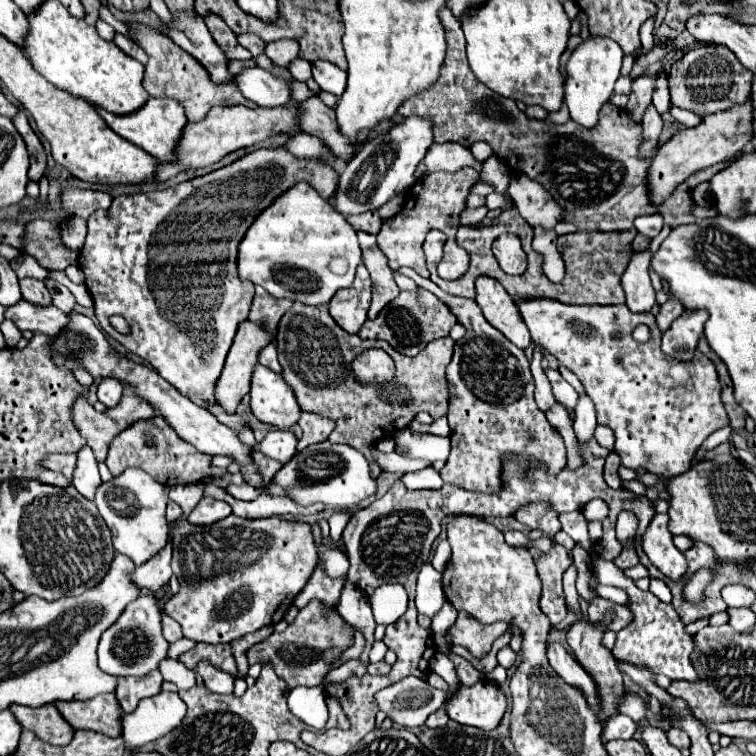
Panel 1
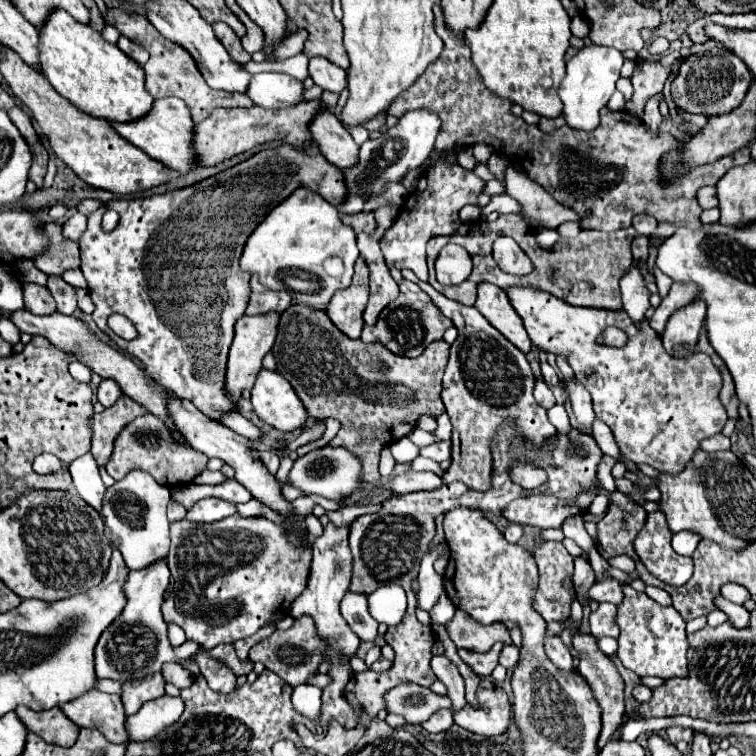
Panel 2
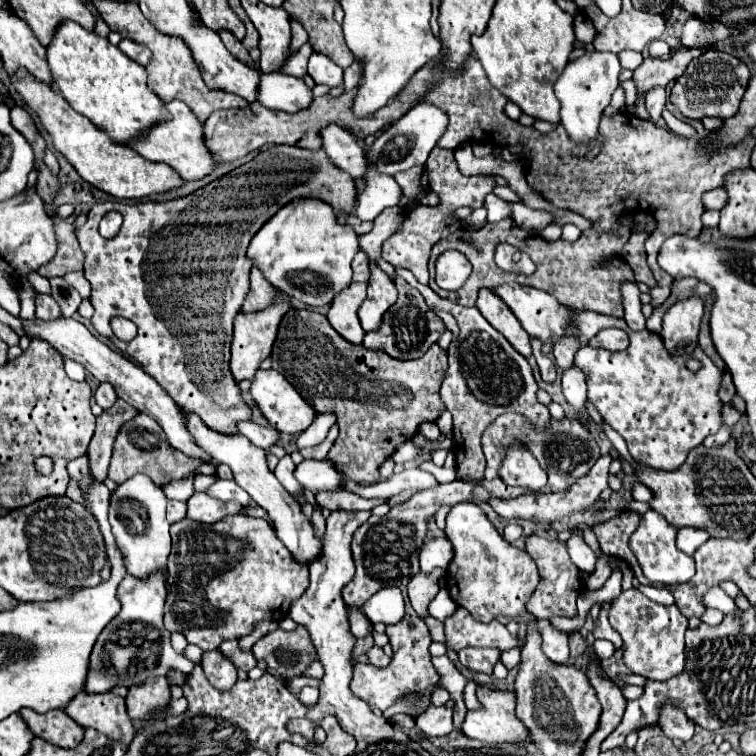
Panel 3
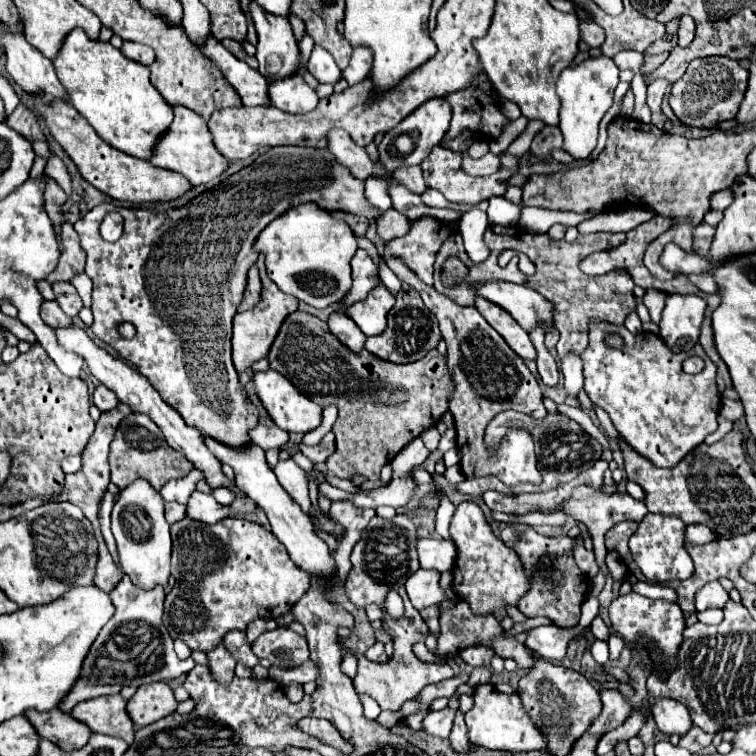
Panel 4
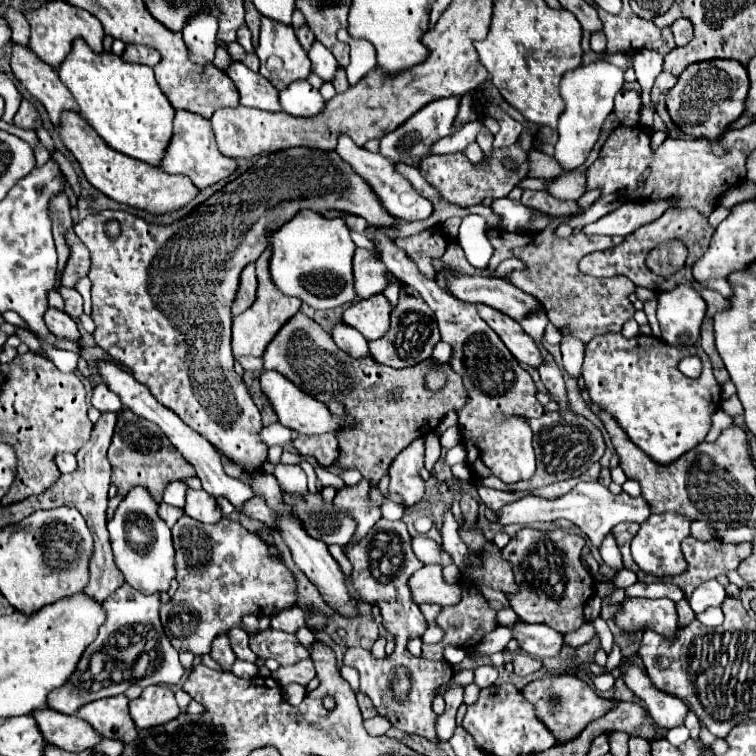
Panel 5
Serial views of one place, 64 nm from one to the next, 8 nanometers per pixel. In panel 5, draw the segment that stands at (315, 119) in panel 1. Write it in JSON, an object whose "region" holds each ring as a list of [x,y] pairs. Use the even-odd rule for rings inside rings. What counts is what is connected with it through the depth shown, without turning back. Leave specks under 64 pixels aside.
{"region":[[[340,134],[340,136],[338,136],[336,152],[338,152],[338,156],[340,156],[344,162],[348,162],[348,164],[352,166],[352,170],[354,170],[358,176],[362,176],[362,178],[374,188],[374,192],[376,192],[378,198],[382,200],[384,208],[386,208],[392,216],[404,218],[404,220],[424,220],[433,213],[432,202],[426,200],[424,196],[420,196],[420,194],[412,188],[412,184],[394,170],[394,164],[390,164],[390,160],[386,160],[382,154],[374,154],[374,152],[370,152],[370,150],[366,150],[366,148],[356,146],[346,134]]]}

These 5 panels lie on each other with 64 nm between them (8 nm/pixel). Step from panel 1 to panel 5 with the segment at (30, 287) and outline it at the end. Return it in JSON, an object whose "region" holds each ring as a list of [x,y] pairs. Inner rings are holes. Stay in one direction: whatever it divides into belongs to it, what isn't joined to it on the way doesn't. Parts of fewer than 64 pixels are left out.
{"region":[[[48,306],[46,314],[44,314],[44,322],[46,322],[48,330],[52,334],[56,334],[58,338],[62,338],[62,336],[78,338],[80,336],[80,332],[76,328],[76,322],[66,312],[62,312],[62,310],[54,308],[54,306]]]}

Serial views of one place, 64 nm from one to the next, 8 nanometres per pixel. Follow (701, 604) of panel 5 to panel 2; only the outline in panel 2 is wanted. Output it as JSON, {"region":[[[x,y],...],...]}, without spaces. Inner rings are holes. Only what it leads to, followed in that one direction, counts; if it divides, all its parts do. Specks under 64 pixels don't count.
{"region":[[[722,596],[718,598],[718,606],[722,612],[728,614],[728,620],[732,622],[734,628],[746,628],[748,622],[750,622],[750,612],[744,608],[744,606],[738,606],[738,604],[732,604],[728,600],[724,600]]]}

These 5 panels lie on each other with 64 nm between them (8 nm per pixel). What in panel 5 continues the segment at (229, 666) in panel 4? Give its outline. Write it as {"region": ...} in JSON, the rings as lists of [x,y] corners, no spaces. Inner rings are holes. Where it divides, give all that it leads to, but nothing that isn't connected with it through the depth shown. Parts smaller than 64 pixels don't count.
{"region":[[[226,634],[218,636],[218,640],[214,640],[210,656],[220,664],[220,668],[224,672],[230,672],[232,670],[232,664],[236,662],[236,656],[234,656],[234,652],[230,648],[230,642],[228,642],[228,636]]]}

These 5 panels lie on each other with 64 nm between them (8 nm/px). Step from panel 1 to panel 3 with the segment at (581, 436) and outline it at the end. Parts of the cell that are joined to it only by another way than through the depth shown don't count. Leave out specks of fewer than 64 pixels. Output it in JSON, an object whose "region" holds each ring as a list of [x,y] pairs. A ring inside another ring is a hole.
{"region":[[[570,368],[562,374],[562,392],[566,396],[566,400],[570,402],[570,406],[576,410],[576,414],[582,420],[588,420],[588,396],[586,396],[586,380],[582,376],[582,372],[578,372],[578,368]]]}

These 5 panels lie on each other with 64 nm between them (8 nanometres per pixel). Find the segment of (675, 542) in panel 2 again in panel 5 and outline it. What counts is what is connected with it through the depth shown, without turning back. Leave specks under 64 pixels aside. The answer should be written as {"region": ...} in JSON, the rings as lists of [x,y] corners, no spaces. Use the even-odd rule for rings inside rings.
{"region":[[[696,520],[696,522],[692,522],[692,526],[690,526],[690,536],[696,538],[696,540],[710,540],[710,538],[714,538],[714,530],[710,528],[708,522]]]}

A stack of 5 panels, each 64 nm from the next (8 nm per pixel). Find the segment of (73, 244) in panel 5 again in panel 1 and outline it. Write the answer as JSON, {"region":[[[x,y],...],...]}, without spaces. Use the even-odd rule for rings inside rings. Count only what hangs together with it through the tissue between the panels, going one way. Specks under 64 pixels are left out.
{"region":[[[40,218],[28,222],[24,228],[24,252],[50,270],[64,270],[78,258],[76,252],[60,244],[54,224]]]}

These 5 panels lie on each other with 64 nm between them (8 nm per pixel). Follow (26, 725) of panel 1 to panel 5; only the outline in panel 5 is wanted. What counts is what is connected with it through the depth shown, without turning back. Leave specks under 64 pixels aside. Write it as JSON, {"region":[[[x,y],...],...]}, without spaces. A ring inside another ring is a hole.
{"region":[[[52,708],[42,712],[34,710],[32,718],[36,720],[46,742],[68,752],[92,748],[94,744],[98,744],[98,740],[102,740],[102,736],[98,736],[98,732],[94,732],[84,720],[78,720],[76,716],[66,716]]]}

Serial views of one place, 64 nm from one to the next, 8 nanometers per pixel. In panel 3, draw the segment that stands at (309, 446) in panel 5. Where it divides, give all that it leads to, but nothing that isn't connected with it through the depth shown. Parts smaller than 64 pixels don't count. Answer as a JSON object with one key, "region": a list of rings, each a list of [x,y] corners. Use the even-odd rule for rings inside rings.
{"region":[[[334,424],[334,426],[330,428],[330,432],[328,432],[328,436],[326,436],[324,442],[320,442],[320,444],[314,446],[314,448],[302,448],[300,454],[302,454],[304,458],[318,458],[318,460],[322,460],[322,456],[326,456],[328,450],[330,450],[330,446],[334,444],[336,436],[338,436],[338,426]]]}

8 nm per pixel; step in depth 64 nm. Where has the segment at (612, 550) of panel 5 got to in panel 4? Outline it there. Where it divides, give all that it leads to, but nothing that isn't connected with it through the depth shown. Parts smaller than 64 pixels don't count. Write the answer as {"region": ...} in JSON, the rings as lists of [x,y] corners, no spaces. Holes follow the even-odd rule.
{"region":[[[608,552],[606,564],[608,564],[608,570],[610,570],[612,578],[614,578],[616,582],[622,582],[624,576],[626,576],[626,564],[620,560],[620,556],[618,556],[616,552]]]}

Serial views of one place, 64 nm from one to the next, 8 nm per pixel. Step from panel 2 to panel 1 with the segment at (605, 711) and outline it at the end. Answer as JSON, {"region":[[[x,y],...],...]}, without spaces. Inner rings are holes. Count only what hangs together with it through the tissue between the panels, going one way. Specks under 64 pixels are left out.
{"region":[[[608,610],[608,612],[604,612],[604,618],[600,620],[600,622],[590,622],[584,614],[568,628],[568,632],[566,632],[566,642],[568,642],[568,646],[572,648],[572,652],[574,652],[574,656],[576,656],[576,660],[594,676],[594,680],[596,680],[596,684],[600,686],[598,690],[600,690],[600,696],[604,696],[602,700],[602,704],[604,704],[604,708],[606,708],[606,712],[618,712],[618,704],[614,704],[614,696],[610,696],[610,684],[618,684],[618,682],[622,682],[622,672],[618,672],[618,666],[616,666],[616,658],[612,656],[612,652],[602,644],[602,636],[604,636],[604,632],[606,632],[606,626],[614,620],[614,610]]]}

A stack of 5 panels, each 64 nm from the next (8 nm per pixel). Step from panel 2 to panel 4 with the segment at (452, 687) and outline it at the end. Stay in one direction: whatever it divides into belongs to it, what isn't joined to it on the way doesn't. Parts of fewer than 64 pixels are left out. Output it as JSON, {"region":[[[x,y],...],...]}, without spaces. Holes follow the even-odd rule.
{"region":[[[416,643],[414,645],[414,653],[422,661],[446,664],[446,658],[442,658],[442,656],[434,656],[434,654],[426,648],[424,643]],[[456,710],[456,718],[454,718],[454,728],[452,728],[450,740],[452,740],[452,744],[454,744],[454,748],[458,752],[466,752],[470,748],[470,742],[468,742],[468,736],[466,736],[464,712],[462,710]]]}

